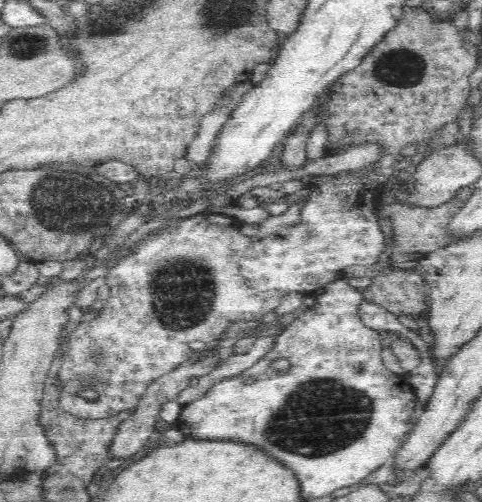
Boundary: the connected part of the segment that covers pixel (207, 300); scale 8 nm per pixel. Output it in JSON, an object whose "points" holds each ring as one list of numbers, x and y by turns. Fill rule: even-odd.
{"points":[[201,212,196,215,191,215,190,217,182,218,174,226,155,230,155,232,149,234,145,239,137,242,132,251,129,251,126,256,120,258,113,267,109,269,104,282,109,286,109,290,111,290,110,298,106,306,91,318,83,320,80,325,68,334,68,348,67,351,62,354,63,361,57,373,58,379,62,382,63,387,63,390,58,396,61,408,79,418,93,420,107,418,108,416,117,415,123,411,132,411,137,406,141,395,156,378,175,370,179,364,183,364,189,356,192,356,193,351,189,348,190,342,193,342,193,340,201,340,201,342,207,344,215,343,221,338,222,332,232,322,261,319,264,314,273,311,281,304,281,300,283,300,286,293,279,291,279,289,264,291,251,288,249,287,249,281,239,272,239,268,241,268,241,265,239,265,241,256,245,254,245,250,249,250,253,244,257,244,257,238,248,237,239,231,242,224,243,222,237,218,228,217,221,213],[97,348,101,348,100,356,102,356,102,359,100,361,93,359],[82,392,93,392,96,394,96,399,85,399,85,397,79,395,79,393]]}

